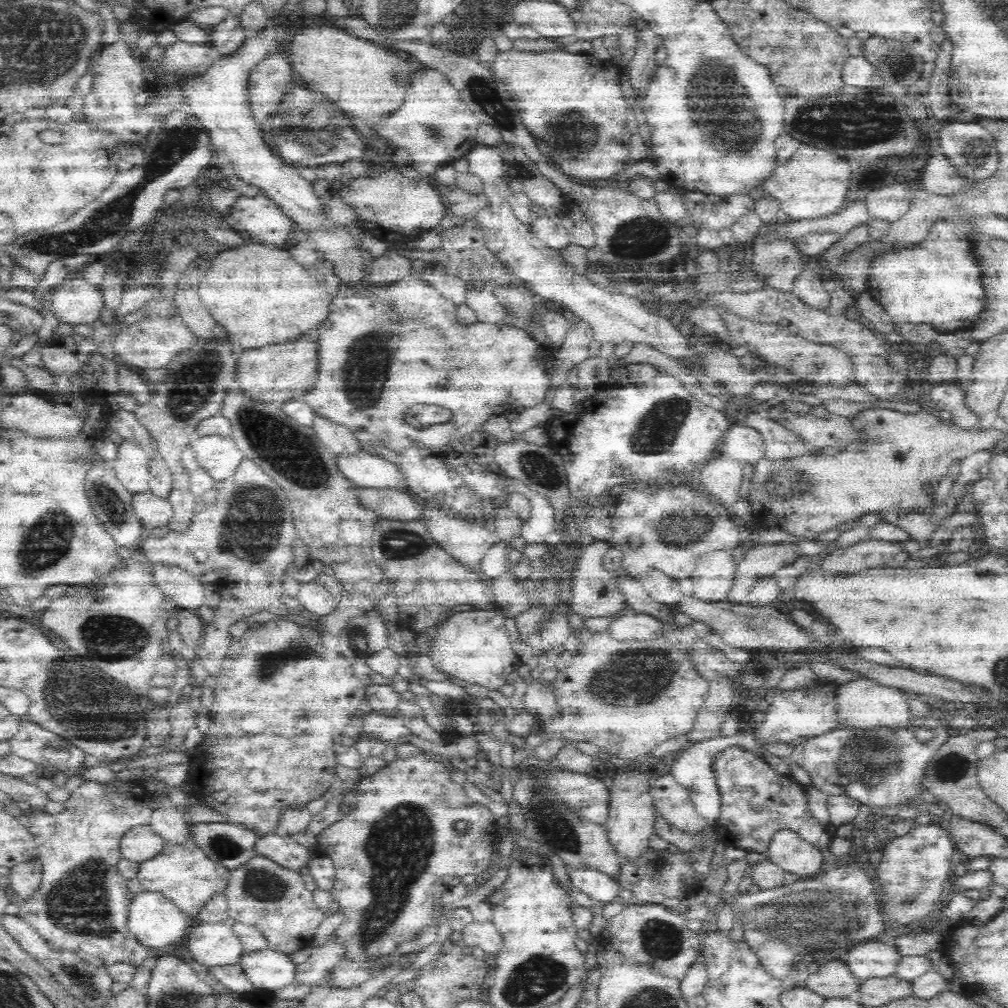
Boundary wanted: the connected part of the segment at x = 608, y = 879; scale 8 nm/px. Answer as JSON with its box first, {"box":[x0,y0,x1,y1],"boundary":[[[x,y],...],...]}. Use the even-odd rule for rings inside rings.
{"box":[564,861,622,904],"boundary":[[[564,861],[564,870],[570,878],[571,886],[589,896],[594,902],[604,904],[618,900],[618,892],[622,888],[616,877],[603,873],[600,869],[577,869]]]}

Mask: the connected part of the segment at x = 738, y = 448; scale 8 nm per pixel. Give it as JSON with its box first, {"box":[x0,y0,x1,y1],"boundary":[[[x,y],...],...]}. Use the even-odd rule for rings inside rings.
{"box":[723,424,766,466],"boundary":[[[735,424],[729,428],[724,438],[723,453],[733,455],[739,461],[752,466],[765,455],[766,441],[758,430],[745,424]]]}

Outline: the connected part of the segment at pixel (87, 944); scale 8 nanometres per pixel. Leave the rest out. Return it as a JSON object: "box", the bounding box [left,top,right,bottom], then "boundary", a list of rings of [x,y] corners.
{"box":[17,778,154,966],"boundary":[[[112,778],[106,782],[97,782],[96,780],[82,780],[80,786],[71,794],[70,798],[64,803],[64,808],[60,813],[50,814],[46,812],[32,812],[18,817],[20,824],[23,824],[34,837],[36,848],[40,849],[40,857],[42,857],[42,880],[39,885],[31,892],[31,895],[25,899],[21,899],[18,903],[17,916],[22,919],[30,928],[36,930],[36,933],[50,945],[53,949],[64,949],[78,953],[80,958],[94,965],[110,966],[115,962],[130,962],[136,966],[142,966],[142,962],[149,956],[149,949],[143,946],[135,936],[128,930],[127,916],[129,899],[126,895],[129,893],[126,887],[126,879],[120,874],[118,864],[122,860],[120,842],[131,828],[135,826],[149,824],[154,815],[154,808],[150,806],[150,798],[148,796],[134,796],[134,782],[124,780],[124,778]]]}

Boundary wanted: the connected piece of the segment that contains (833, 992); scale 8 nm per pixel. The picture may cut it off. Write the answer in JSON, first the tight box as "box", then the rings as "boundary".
{"box":[804,961,859,999],"boundary":[[[842,961],[826,962],[816,972],[808,975],[804,986],[824,999],[850,998],[857,991],[859,983],[848,972]]]}

